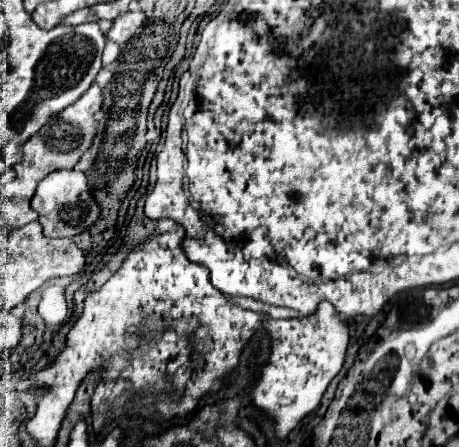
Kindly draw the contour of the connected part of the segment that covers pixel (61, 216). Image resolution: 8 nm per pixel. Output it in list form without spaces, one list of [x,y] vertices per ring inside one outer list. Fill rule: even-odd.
[[[70,169],[70,171],[56,171],[48,177],[44,177],[36,193],[32,197],[32,209],[40,215],[38,221],[44,229],[46,237],[74,237],[82,231],[86,231],[98,217],[100,217],[100,207],[92,199],[88,191],[88,179],[82,171]]]

